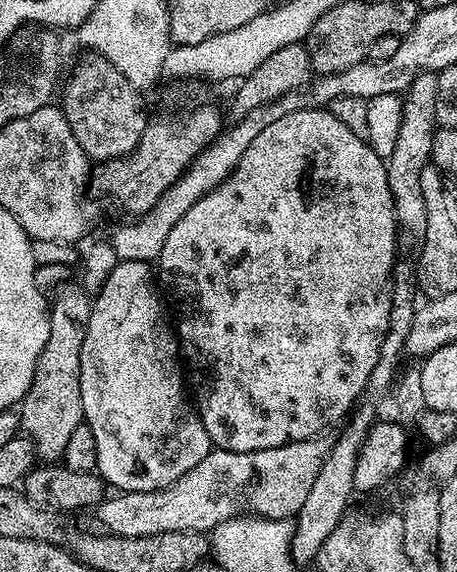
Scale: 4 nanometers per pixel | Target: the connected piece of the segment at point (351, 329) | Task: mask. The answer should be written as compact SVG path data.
M326 107L302 108L293 114L285 114L285 118L277 118L277 122L265 126L265 130L249 142L249 150L245 150L235 173L221 186L205 194L205 198L198 200L193 210L189 210L189 214L169 230L169 238L165 238L165 246L157 261L158 279L165 292L167 287L175 303L177 339L190 383L191 380L195 383L193 396L197 401L197 411L214 447L230 452L252 452L314 440L330 424L338 425L356 407L360 399L358 396L362 397L367 391L369 374L373 374L373 366L377 366L381 342L385 342L385 334L389 330L396 259L395 207L389 190L387 165L366 140L357 138L357 134L352 134L344 124L337 122L330 110Z

